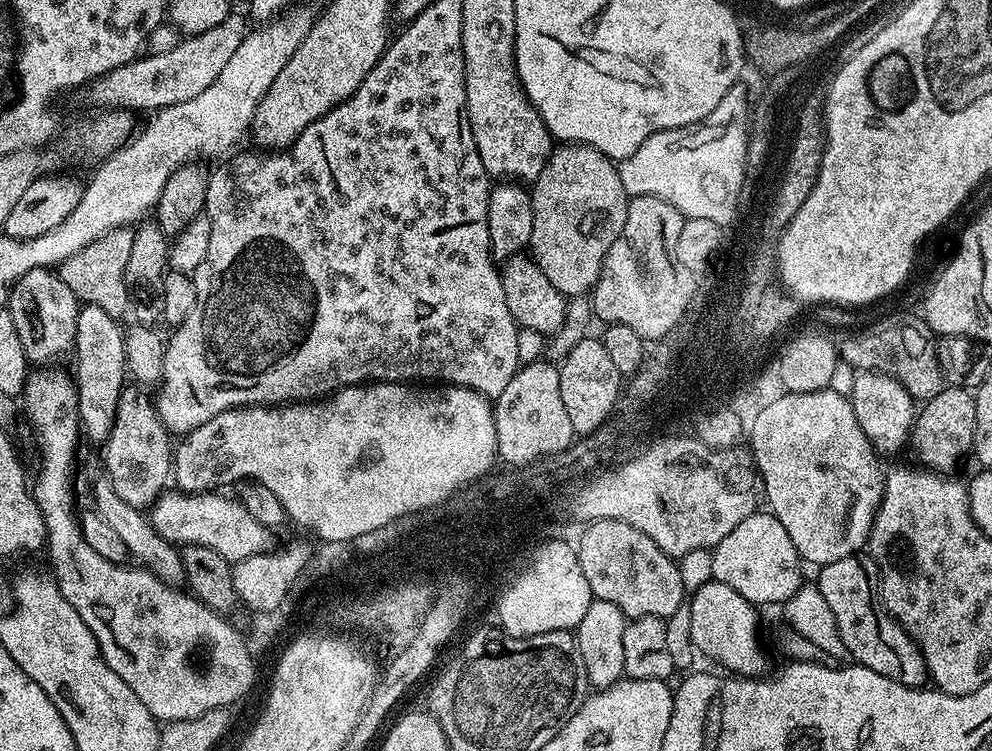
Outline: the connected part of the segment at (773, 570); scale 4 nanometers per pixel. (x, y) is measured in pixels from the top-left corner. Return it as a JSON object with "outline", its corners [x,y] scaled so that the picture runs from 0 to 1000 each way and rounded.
{"outline":[[[763,679],[748,695],[744,695],[744,700],[740,700],[740,706],[736,706],[736,711],[732,711],[732,716],[728,716],[728,722],[724,722],[716,736],[718,771],[736,780],[736,786],[744,786],[744,791],[748,791],[748,796],[752,796],[757,804],[789,806],[790,800],[795,799],[807,780],[807,743],[802,736],[800,722],[796,722],[796,711],[792,711],[792,700],[788,700],[788,695],[784,695],[784,690],[778,686],[777,680]]]}

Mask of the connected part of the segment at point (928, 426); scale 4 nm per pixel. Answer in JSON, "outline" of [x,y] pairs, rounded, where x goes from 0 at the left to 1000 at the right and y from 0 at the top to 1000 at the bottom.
{"outline":[[[954,514],[942,530],[930,534],[931,543],[922,550],[917,593],[923,601],[928,619],[953,631],[961,627],[960,622],[979,603],[984,583],[984,530],[977,518]]]}

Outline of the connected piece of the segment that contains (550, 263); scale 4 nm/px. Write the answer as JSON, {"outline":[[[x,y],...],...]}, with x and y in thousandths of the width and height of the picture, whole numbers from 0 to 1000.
{"outline":[[[566,190],[557,196],[546,232],[535,241],[536,273],[538,274],[538,306],[534,340],[542,360],[570,397],[585,397],[596,390],[607,365],[609,344],[618,322],[625,316],[627,301],[631,301],[634,258],[627,248],[625,225],[601,197],[593,192]]]}

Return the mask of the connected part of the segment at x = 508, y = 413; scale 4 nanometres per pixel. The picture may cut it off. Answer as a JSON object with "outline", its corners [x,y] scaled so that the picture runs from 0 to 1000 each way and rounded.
{"outline":[[[551,478],[540,479],[537,485],[525,483],[524,491],[514,503],[510,519],[498,533],[498,573],[500,574],[500,599],[503,611],[512,621],[532,619],[546,607],[560,605],[577,597],[579,577],[575,567],[575,555],[571,551],[571,541],[567,541],[567,519],[565,518],[565,491]]]}

